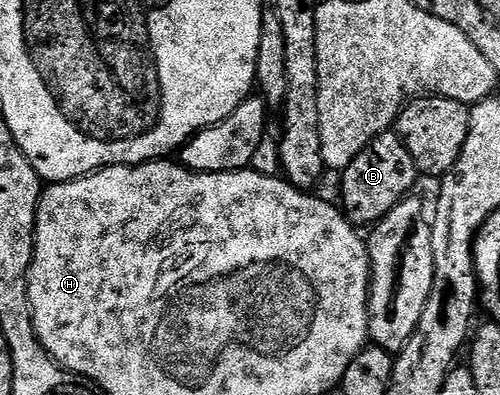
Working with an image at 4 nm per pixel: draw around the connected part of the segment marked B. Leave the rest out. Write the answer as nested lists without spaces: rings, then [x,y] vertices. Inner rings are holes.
[[[389,128],[374,136],[374,140],[370,140],[370,144],[366,144],[366,148],[362,148],[362,152],[358,152],[358,156],[354,156],[354,160],[350,160],[348,167],[339,175],[338,202],[353,226],[368,228],[385,218],[403,198],[409,197],[415,191],[412,189],[416,186],[416,178],[420,177],[414,156],[410,156],[395,129]]]

